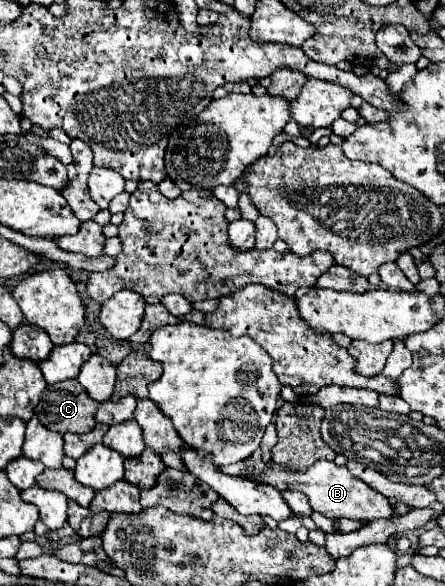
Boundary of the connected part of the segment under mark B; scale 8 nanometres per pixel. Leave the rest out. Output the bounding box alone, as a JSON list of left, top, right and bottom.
[246,450,394,520]

